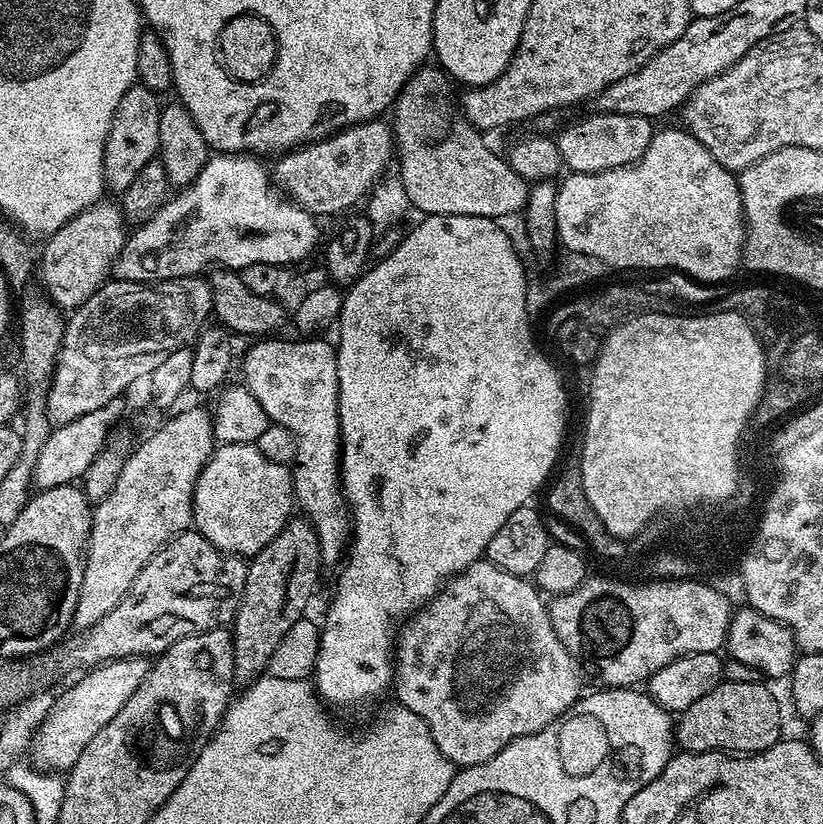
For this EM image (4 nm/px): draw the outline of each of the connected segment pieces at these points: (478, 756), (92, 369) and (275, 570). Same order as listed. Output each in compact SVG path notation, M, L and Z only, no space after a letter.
M486 558L475 560L468 568L464 568L451 577L444 587L411 616L406 622L401 623L398 628L398 635L394 641L394 692L395 699L404 708L414 710L418 718L426 722L438 750L443 754L453 766L469 768L475 764L486 762L494 758L510 742L522 738L526 734L541 732L547 724L553 724L559 716L567 712L582 695L580 689L580 676L578 664L574 657L562 646L558 634L548 617L548 604L545 597L538 591L537 585L531 579L515 576L498 566L494 566Z
M203 275L174 278L173 280L158 280L155 282L112 278L101 284L100 289L85 304L80 305L67 317L64 326L64 343L60 345L60 352L56 356L56 368L52 371L51 381L46 388L48 419L52 421L53 425L66 424L74 422L76 418L82 418L84 414L90 414L90 410L98 410L102 406L106 406L106 402L117 399L121 395L120 391L123 388L128 388L131 384L138 383L140 379L143 381L152 375L152 372L161 365L162 360L168 356L169 352L191 345L196 337L200 335L201 328L205 327L207 320L204 319L212 315L212 285Z
M296 514L258 555L247 561L248 573L242 602L230 625L234 650L234 677L251 682L268 671L270 654L294 622L305 619L312 591L320 580L320 542L312 523Z

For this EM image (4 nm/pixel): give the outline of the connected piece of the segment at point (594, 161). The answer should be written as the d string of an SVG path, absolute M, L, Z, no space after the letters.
M596 112L569 128L564 128L555 137L558 150L564 159L564 168L574 172L605 172L622 166L630 166L646 154L654 131L653 121L646 116Z

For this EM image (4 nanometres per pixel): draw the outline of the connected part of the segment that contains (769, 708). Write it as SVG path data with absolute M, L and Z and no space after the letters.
M724 680L710 694L698 698L698 702L679 713L674 724L675 743L686 752L765 752L782 739L780 704L766 684Z

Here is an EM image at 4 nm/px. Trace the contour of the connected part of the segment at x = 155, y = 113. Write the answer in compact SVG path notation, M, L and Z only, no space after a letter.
M142 83L133 84L130 90L126 90L126 94L122 94L122 102L116 111L116 117L112 119L104 147L104 182L116 194L123 194L128 189L146 162L157 159L160 150L158 122L161 107L161 97Z

